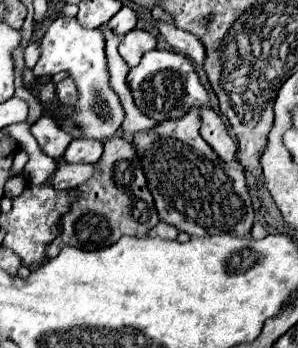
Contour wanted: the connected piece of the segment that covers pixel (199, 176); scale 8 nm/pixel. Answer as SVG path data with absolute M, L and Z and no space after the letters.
M194 107L180 121L164 121L156 129L134 137L158 217L190 237L222 233L244 237L250 233L254 223L254 209L244 171L234 163L222 161L200 137L198 129L200 113Z

